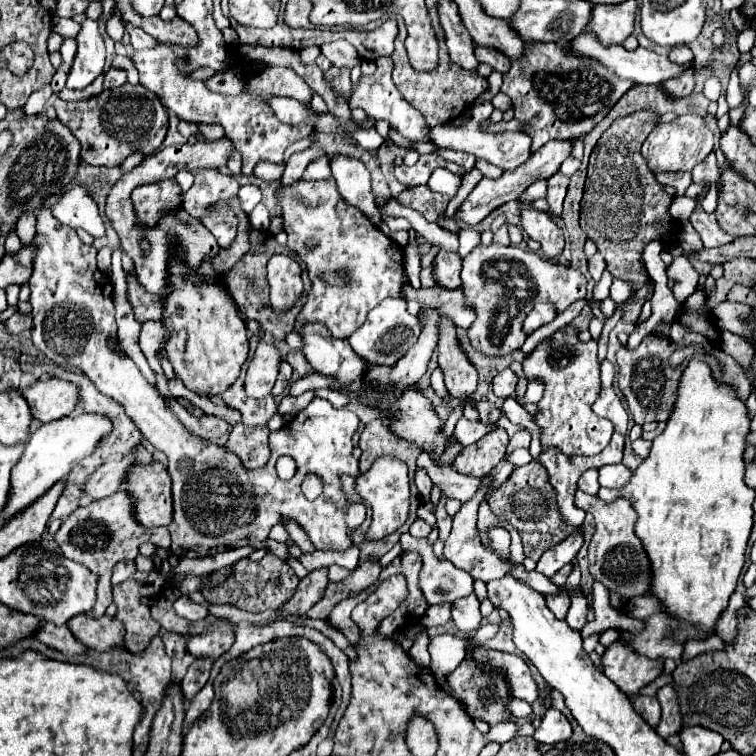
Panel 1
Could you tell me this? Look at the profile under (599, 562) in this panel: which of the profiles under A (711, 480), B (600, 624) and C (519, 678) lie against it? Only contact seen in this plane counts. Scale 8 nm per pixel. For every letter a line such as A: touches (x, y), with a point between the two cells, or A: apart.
A: touches (635, 533)
B: touches (603, 584)
C: apart

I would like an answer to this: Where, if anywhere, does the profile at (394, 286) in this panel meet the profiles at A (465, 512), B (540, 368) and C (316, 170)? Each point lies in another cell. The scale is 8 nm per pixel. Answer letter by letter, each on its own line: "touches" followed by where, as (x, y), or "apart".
A: apart
B: apart
C: touches (315, 180)

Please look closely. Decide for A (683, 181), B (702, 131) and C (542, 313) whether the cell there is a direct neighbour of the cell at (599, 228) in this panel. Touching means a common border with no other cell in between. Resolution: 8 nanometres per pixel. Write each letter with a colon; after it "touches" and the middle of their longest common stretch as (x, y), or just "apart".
A: touches (658, 180)
B: touches (642, 154)
C: apart

